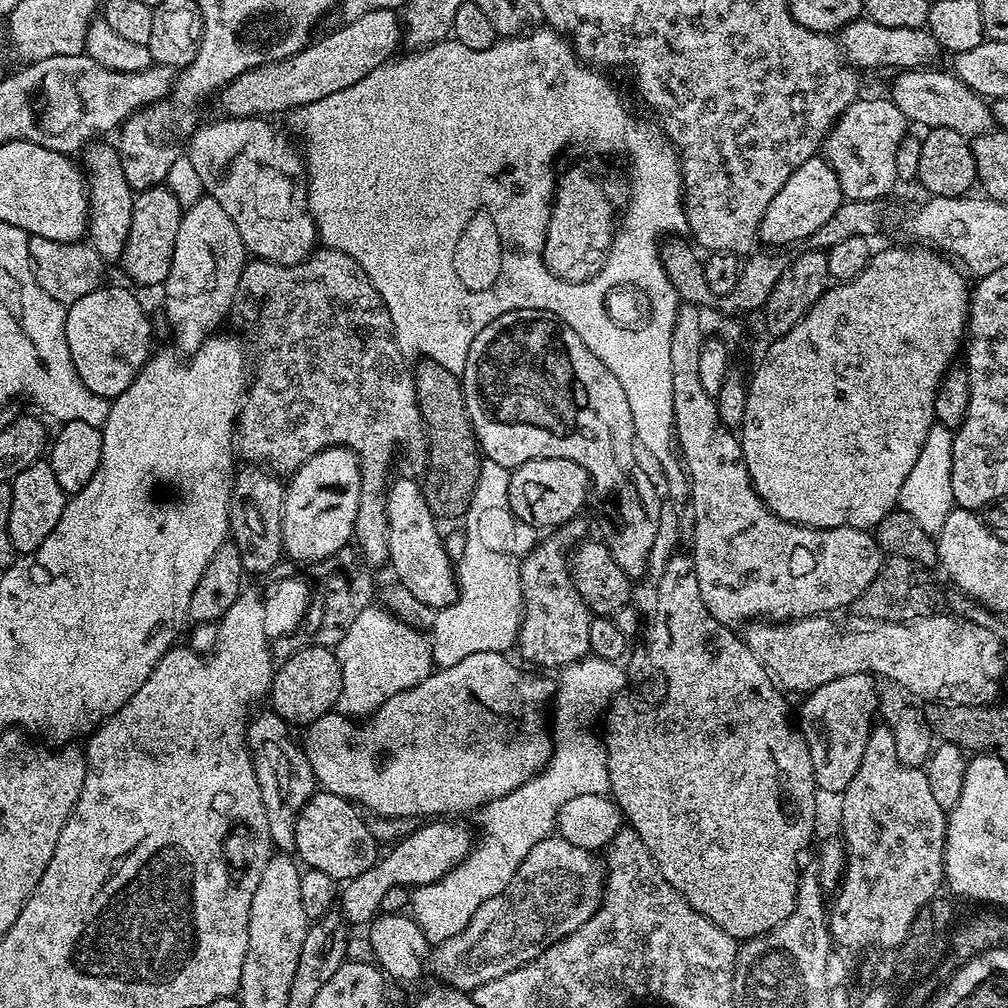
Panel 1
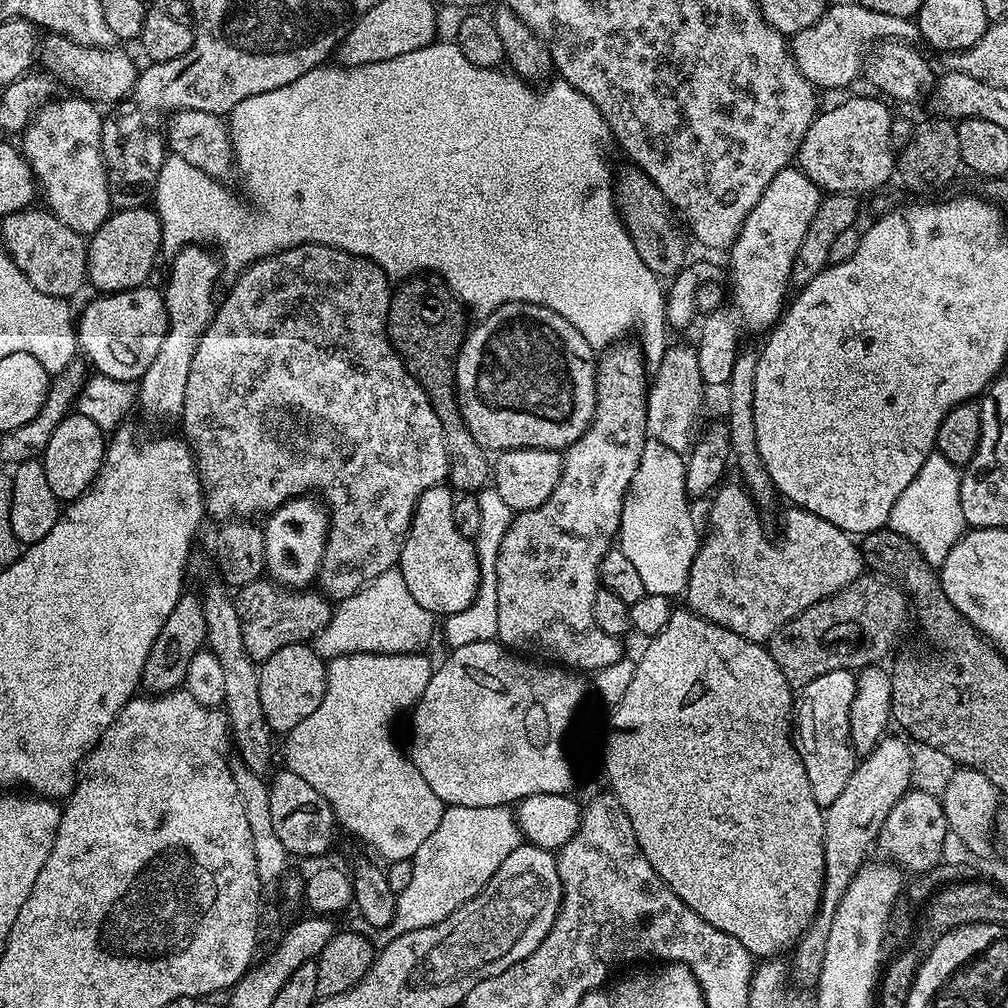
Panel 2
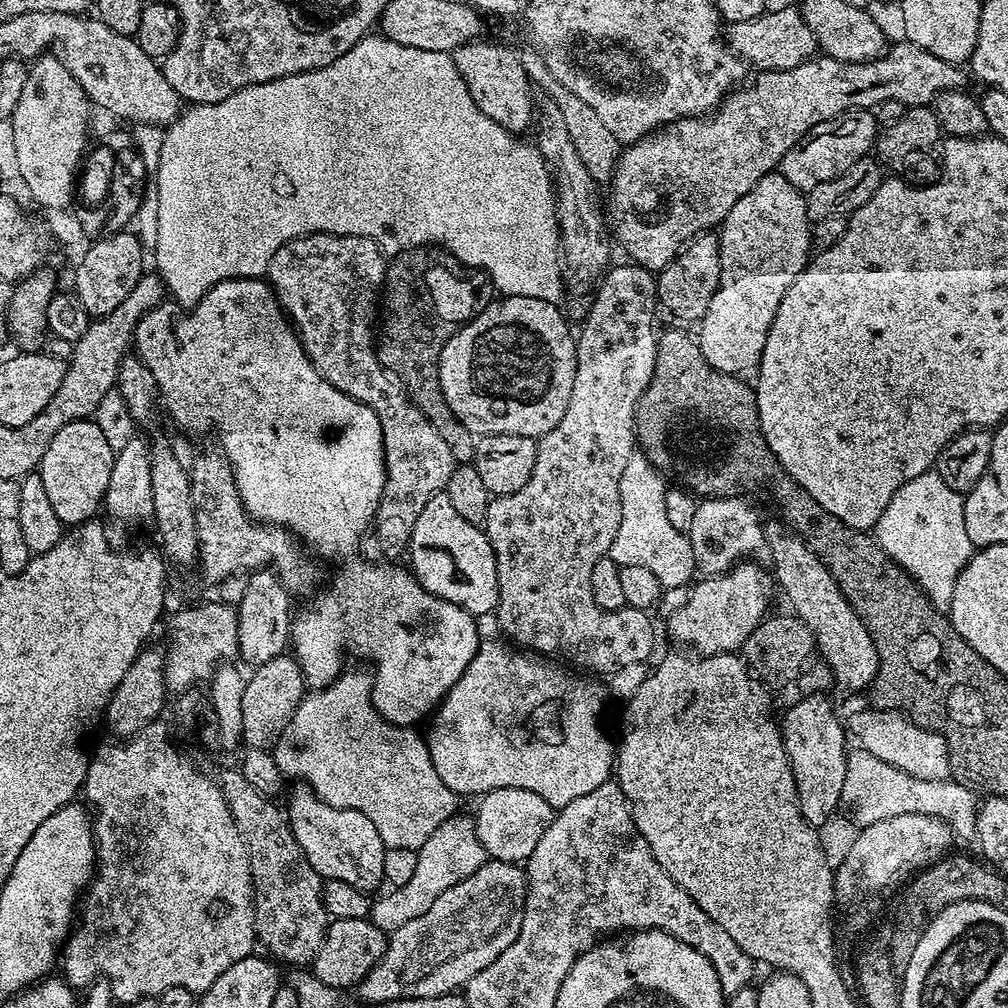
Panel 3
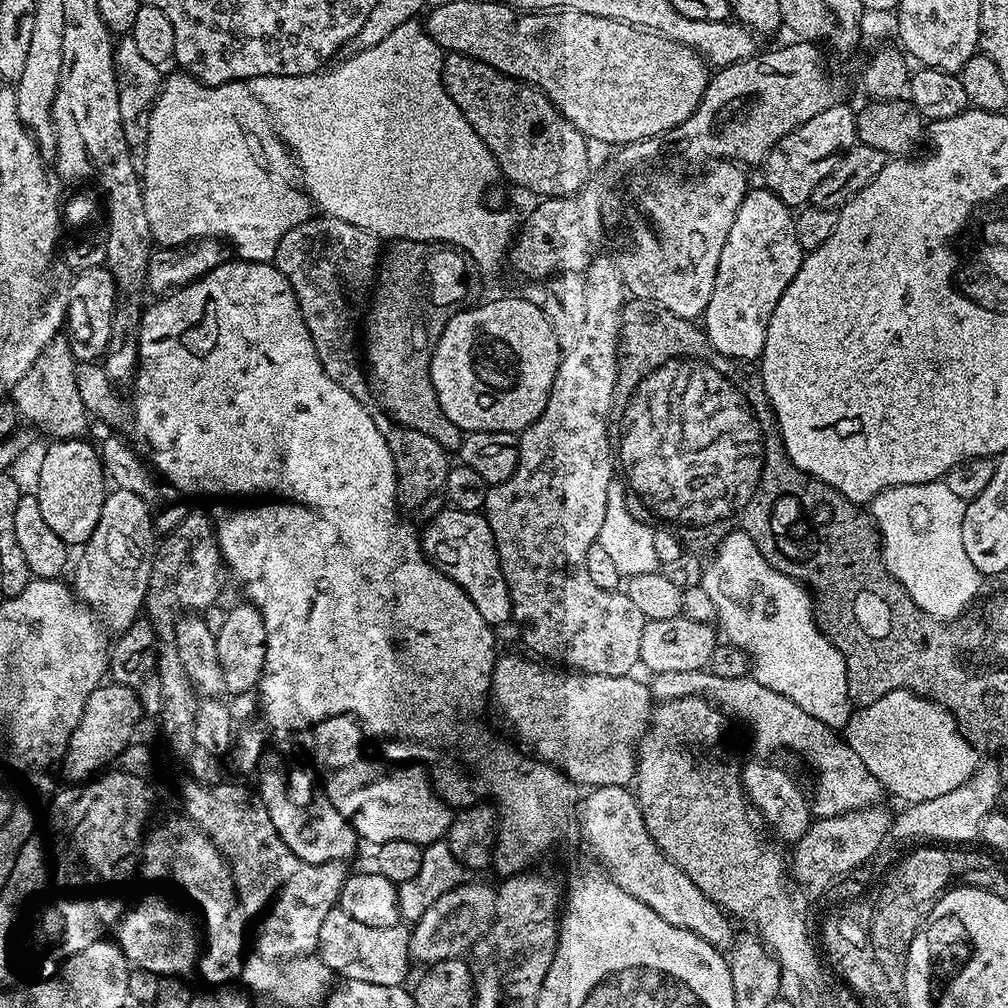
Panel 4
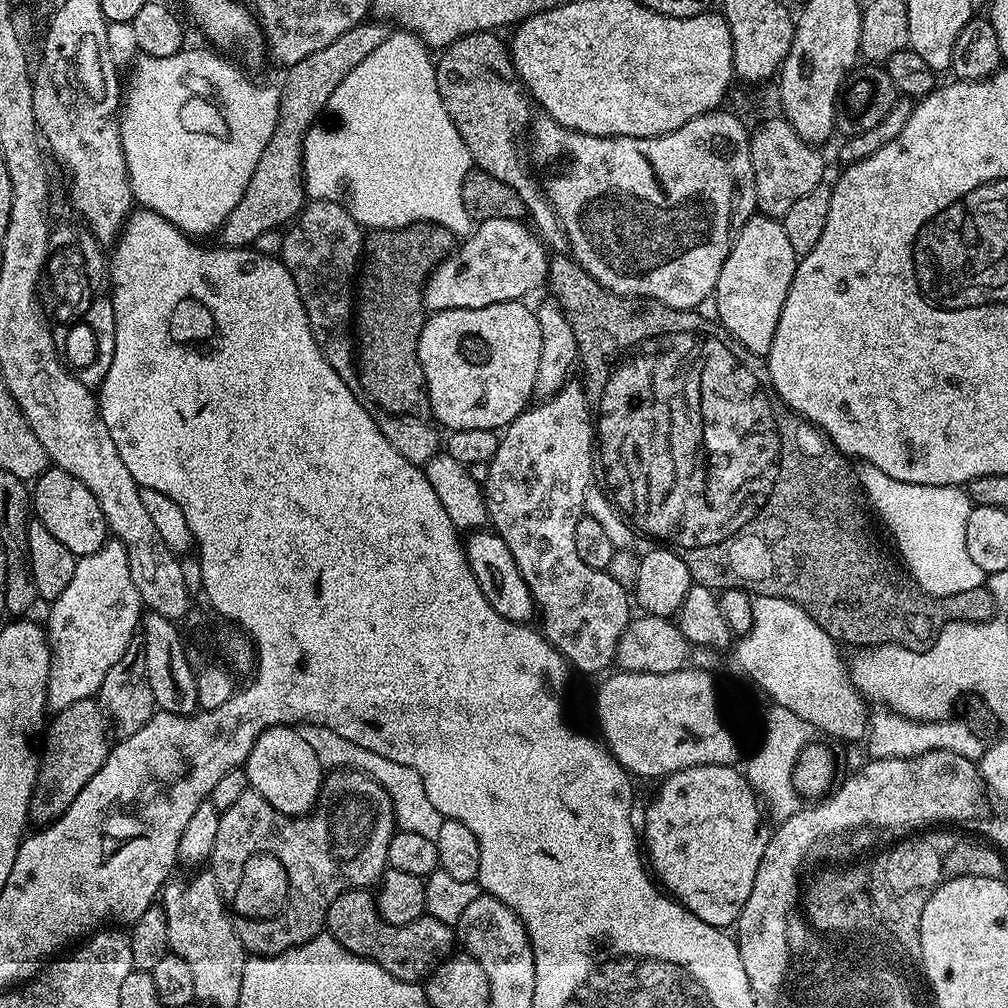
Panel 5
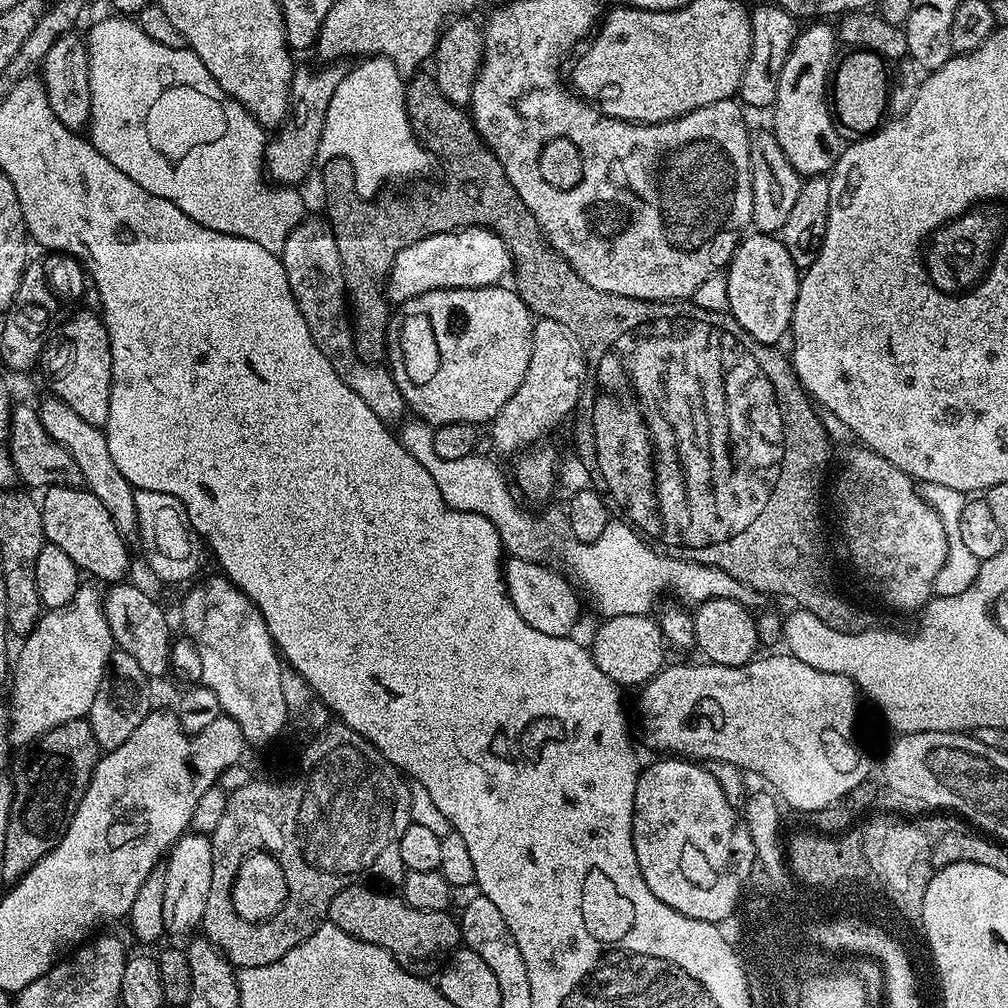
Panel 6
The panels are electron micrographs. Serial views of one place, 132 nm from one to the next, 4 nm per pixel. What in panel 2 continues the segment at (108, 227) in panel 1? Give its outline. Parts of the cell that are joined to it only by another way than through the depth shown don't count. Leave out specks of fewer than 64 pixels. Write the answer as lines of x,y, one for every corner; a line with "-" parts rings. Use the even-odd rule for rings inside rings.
72,94
69,100
59,100
45,105
33,116
18,147
36,178
47,211
79,236
90,238
114,211
102,151
106,144
104,120
96,109
99,107
87,98

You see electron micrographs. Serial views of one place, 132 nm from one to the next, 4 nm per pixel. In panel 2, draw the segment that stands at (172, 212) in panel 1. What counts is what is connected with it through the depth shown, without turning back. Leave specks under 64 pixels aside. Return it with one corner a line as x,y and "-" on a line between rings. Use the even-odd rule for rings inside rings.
155,207
121,208
102,222
95,234
87,241
88,245
88,284
96,287
100,294
125,292
131,288
143,288
149,283
148,275
156,264
156,255
162,252
162,222

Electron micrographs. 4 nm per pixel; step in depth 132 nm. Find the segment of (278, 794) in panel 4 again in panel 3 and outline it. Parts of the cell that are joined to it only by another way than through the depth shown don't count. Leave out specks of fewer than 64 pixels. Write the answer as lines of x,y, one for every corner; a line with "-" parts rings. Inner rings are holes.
296,782
293,785
286,792
288,828
312,869
324,880
350,882
350,886
358,890
375,893
375,888
385,883
382,870
385,846
374,822
358,810
346,810
322,802
306,783

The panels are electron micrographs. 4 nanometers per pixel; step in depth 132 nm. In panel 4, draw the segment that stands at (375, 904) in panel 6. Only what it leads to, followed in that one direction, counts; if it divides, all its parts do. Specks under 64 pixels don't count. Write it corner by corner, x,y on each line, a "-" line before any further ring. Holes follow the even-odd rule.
337,906
330,910
330,914
326,914
322,930
318,930
316,946
321,962
330,966
339,979
398,988
405,983
408,967
414,964
410,954
411,938
411,931
403,923
394,926
365,926

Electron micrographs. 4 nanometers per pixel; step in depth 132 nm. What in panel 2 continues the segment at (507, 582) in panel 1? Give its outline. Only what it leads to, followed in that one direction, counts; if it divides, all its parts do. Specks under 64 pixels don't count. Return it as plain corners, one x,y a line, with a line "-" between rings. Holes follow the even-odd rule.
485,486
479,489
476,496
478,508
482,510
482,530
474,537
476,557
480,563
480,589
476,592
474,602
466,606
458,614
447,617
443,621
444,636
448,639
449,649
458,646
470,646
470,642
482,642
483,640
496,640
498,630
498,574
496,563
498,562
498,550
502,546
502,538
506,538
506,530
510,526
513,512
502,498
498,498
495,487

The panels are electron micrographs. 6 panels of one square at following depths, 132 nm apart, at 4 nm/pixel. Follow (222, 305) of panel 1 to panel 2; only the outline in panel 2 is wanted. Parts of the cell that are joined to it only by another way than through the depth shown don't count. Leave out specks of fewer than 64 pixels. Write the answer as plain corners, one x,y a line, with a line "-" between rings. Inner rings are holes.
189,246
171,257
172,273
168,276
168,285
163,285
162,295
164,305
168,311
168,329
162,338
162,350
158,350
158,358
150,362
148,369
140,375
138,381
138,408
144,411
148,420
156,424
164,424
167,420
179,421
184,415
186,402
186,378
190,378
190,362
194,362
194,350
198,350
198,342
212,321
212,316
218,307
218,292
216,296
216,283
222,273
222,261
215,251
204,246

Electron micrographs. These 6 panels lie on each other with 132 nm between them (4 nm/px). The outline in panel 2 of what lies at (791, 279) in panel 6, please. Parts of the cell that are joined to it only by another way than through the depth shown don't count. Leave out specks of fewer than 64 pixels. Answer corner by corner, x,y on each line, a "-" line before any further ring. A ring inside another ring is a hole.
789,166
774,174
774,182
766,186
758,206
754,206
746,222
742,222
742,230
727,253
728,272
732,275
730,299
703,317
700,342
695,345
698,367
708,386
727,385
736,355
742,350
740,339
747,332
767,333
780,319
790,296
788,288
796,255
821,199
821,188
810,182
799,167

